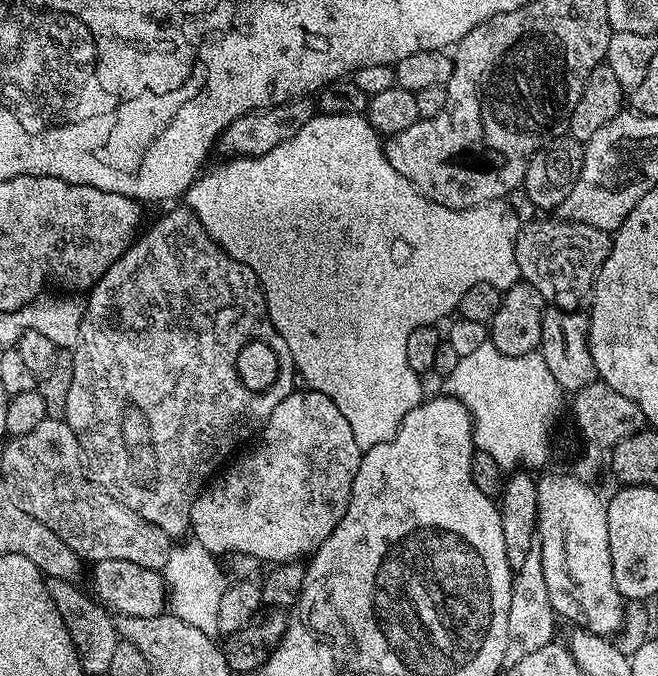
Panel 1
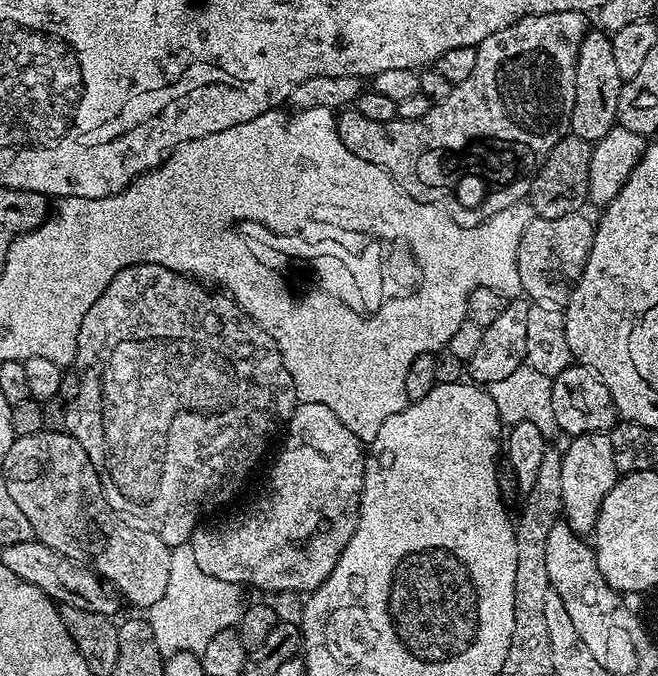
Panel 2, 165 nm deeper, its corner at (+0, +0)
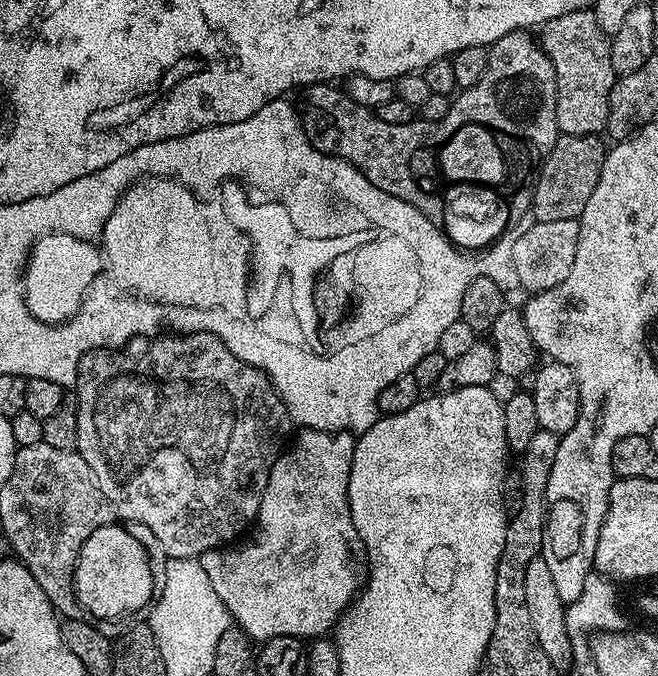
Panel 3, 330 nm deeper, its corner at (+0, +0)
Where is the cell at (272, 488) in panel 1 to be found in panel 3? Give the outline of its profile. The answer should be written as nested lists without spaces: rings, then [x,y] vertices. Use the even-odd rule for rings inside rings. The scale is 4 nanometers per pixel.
[[[313,428],[299,434],[296,445],[281,451],[270,470],[254,531],[243,541],[245,544],[237,552],[235,547],[221,546],[199,557],[204,576],[210,578],[212,592],[222,598],[222,606],[226,606],[235,627],[241,628],[253,642],[279,636],[320,638],[331,633],[361,591],[366,576],[364,543],[358,530],[354,530],[348,501],[357,437],[350,432],[319,432]]]

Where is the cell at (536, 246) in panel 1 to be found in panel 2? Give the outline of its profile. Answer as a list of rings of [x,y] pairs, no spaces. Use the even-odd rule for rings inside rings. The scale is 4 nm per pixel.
[[[584,214],[562,218],[534,218],[518,242],[518,278],[522,278],[522,292],[529,301],[549,306],[568,303],[573,286],[578,282],[590,254],[593,221]]]

